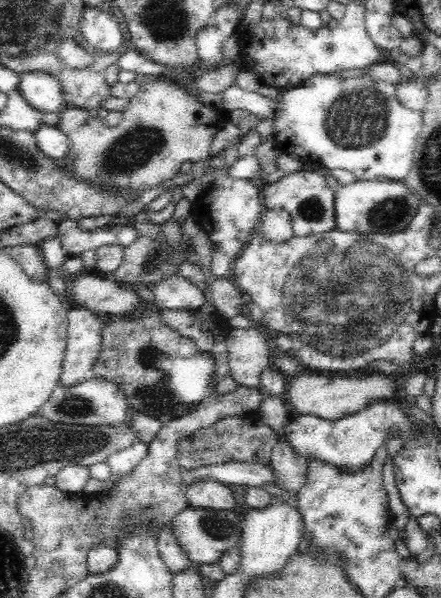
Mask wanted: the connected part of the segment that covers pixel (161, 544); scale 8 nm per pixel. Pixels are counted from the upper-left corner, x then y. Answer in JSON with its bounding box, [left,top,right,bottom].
[157,523,193,577]

